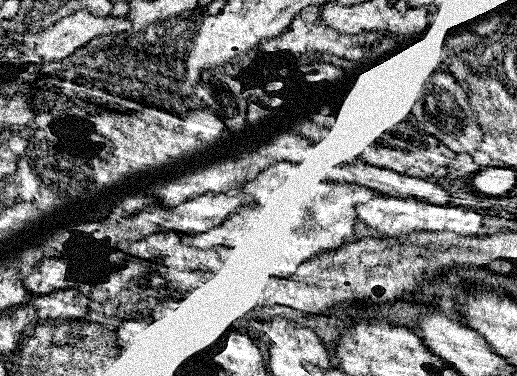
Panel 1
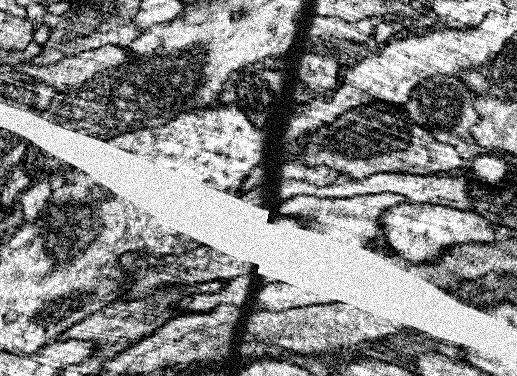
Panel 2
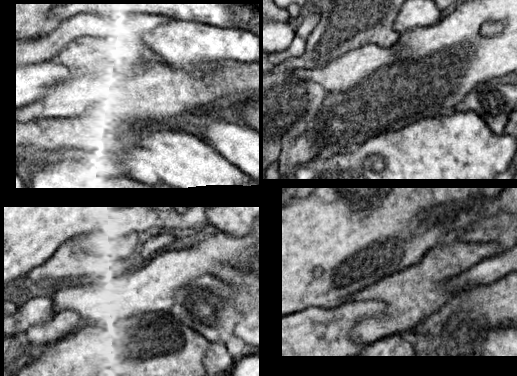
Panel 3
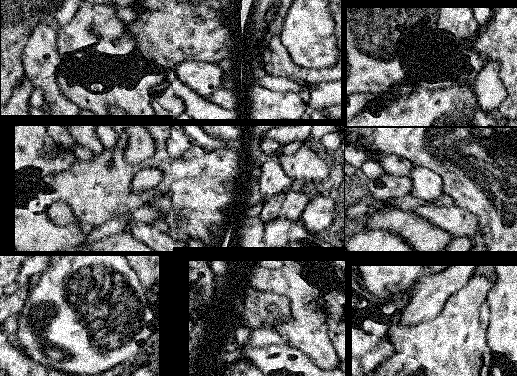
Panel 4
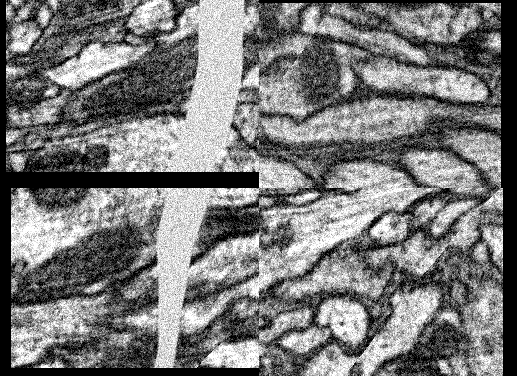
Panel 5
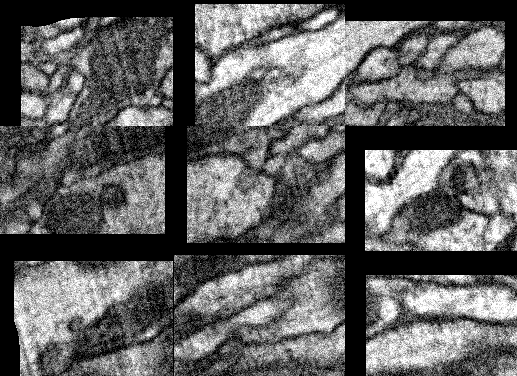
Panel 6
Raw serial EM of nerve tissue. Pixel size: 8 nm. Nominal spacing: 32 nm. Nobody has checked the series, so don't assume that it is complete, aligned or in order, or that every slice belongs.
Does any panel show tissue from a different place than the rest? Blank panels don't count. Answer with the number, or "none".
4

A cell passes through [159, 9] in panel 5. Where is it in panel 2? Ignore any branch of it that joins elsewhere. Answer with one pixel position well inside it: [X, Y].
[157, 9]

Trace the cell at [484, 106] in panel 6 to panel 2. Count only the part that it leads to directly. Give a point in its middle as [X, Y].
[455, 12]

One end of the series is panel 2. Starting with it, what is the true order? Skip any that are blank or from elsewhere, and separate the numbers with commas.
2, 3, 1, 6, 5

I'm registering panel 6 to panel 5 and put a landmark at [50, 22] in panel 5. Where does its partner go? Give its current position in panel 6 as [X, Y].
[84, 85]

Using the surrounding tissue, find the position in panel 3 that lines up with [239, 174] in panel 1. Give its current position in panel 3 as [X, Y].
[39, 49]

